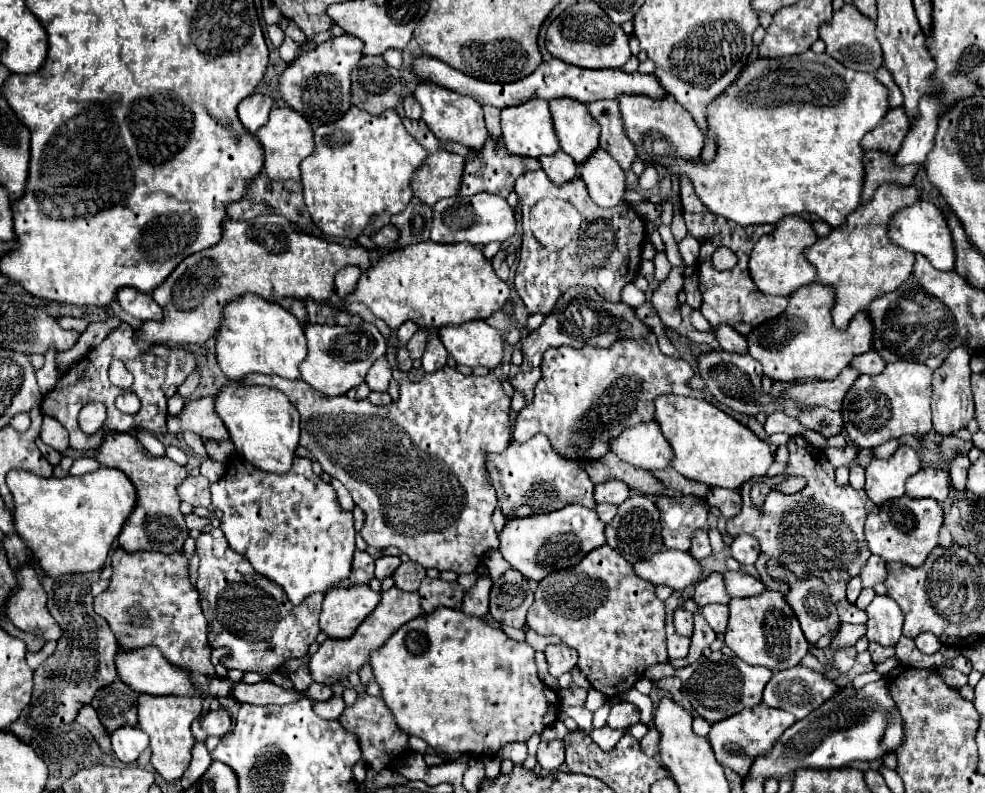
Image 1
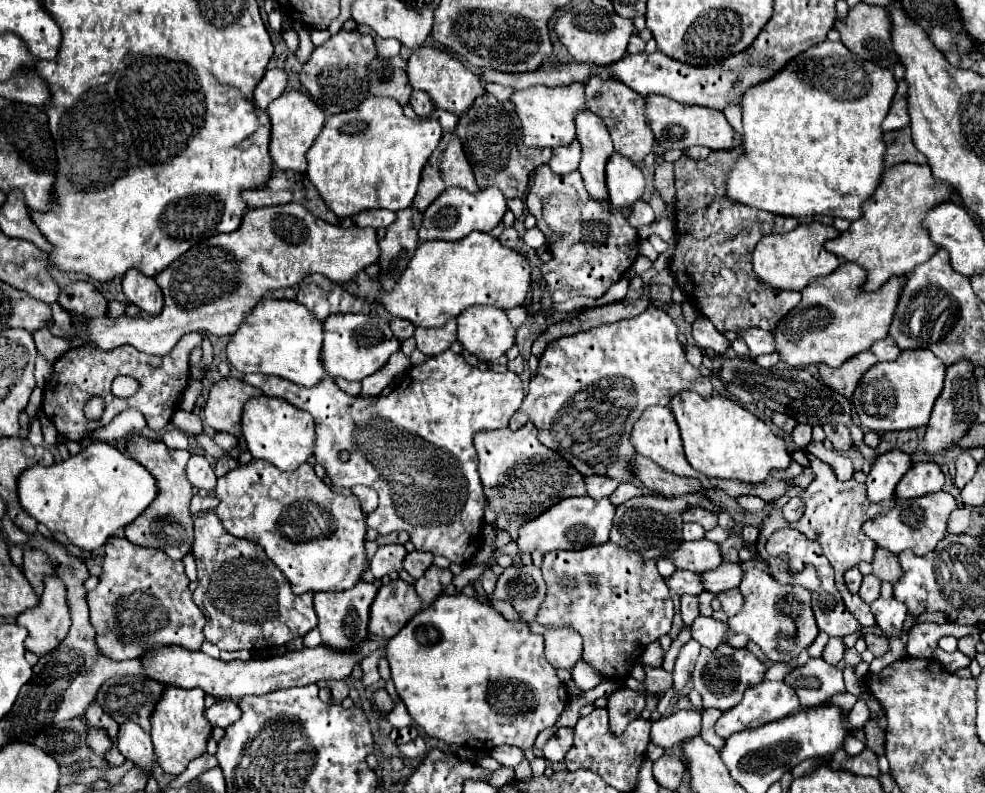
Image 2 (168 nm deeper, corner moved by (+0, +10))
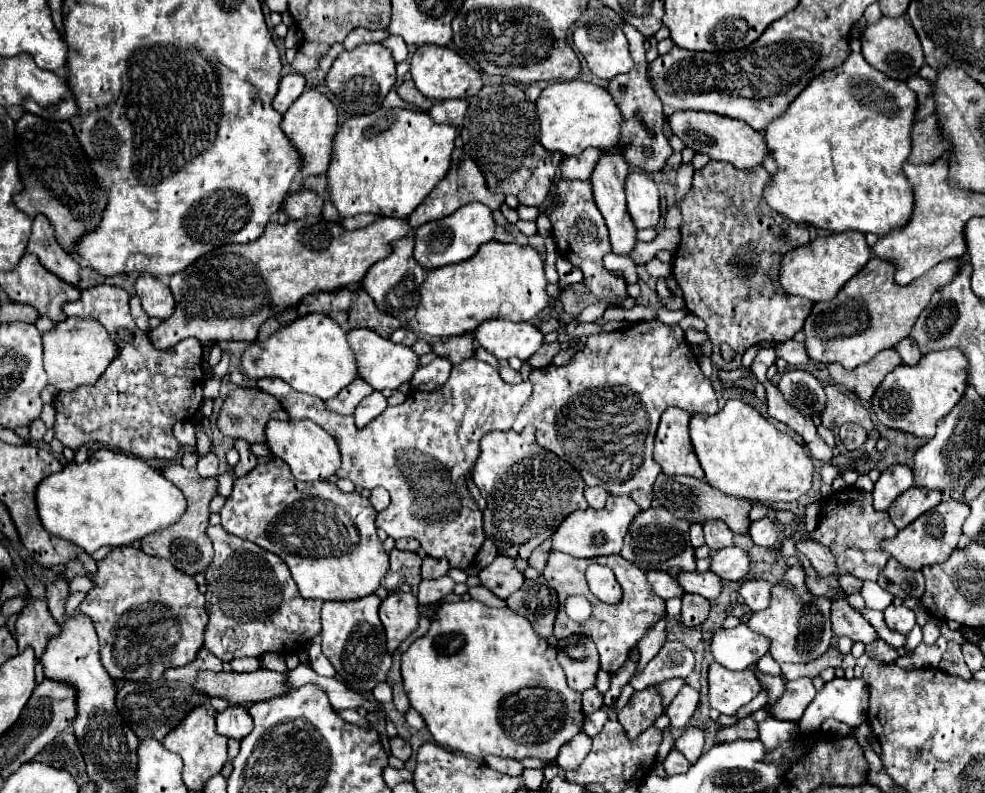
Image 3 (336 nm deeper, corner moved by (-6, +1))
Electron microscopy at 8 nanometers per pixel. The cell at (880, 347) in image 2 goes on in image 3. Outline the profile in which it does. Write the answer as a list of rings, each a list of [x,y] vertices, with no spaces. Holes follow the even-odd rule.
[[[905,337],[903,341],[899,341],[893,349],[899,351],[899,355],[901,355],[901,359],[903,359],[905,365],[915,365],[915,363],[921,359],[921,353],[919,353],[919,349],[915,347],[915,341],[909,339],[909,337]]]

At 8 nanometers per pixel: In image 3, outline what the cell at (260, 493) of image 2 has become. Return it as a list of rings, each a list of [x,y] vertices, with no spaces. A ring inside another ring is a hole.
[[[271,459],[267,465],[257,465],[245,477],[235,479],[233,491],[219,515],[221,525],[231,535],[249,539],[251,543],[279,555],[287,563],[303,599],[361,599],[375,593],[389,569],[389,555],[383,551],[383,543],[379,541],[375,529],[377,511],[369,505],[369,499],[361,497],[359,493],[343,493],[327,481],[301,483],[289,473],[287,463],[283,463],[281,459]],[[339,509],[347,513],[349,521],[339,521]]]

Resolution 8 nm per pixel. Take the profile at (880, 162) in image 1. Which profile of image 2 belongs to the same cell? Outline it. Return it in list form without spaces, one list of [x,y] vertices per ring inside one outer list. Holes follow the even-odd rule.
[[[909,126],[901,130],[893,130],[885,134],[887,152],[885,152],[885,168],[891,168],[901,162],[915,162],[915,164],[927,164],[927,158],[915,148],[911,140]]]

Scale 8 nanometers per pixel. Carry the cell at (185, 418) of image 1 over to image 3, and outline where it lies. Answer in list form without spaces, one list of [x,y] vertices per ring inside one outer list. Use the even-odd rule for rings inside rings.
[[[233,389],[217,417],[223,435],[245,439],[247,443],[263,443],[263,427],[269,419],[289,419],[279,401],[259,389]]]

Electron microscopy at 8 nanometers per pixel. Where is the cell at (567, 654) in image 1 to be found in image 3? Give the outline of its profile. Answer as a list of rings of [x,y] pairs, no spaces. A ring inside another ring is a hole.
[[[589,637],[581,641],[559,641],[557,661],[565,671],[567,685],[575,691],[585,691],[595,685],[595,673],[599,669],[599,655],[595,643]]]

